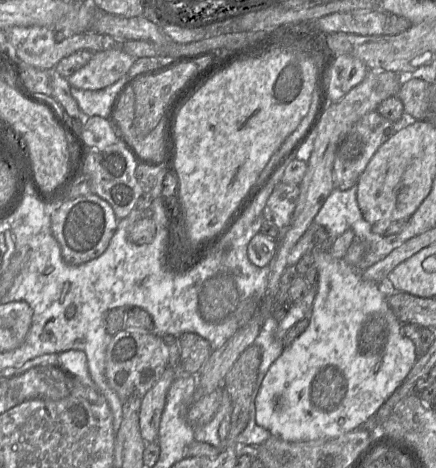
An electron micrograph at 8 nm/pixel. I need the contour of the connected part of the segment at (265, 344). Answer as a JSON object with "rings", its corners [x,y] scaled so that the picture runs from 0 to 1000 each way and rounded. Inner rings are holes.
{"rings":[[[624,675],[608,679],[601,688],[599,707],[578,735],[601,748],[601,771],[592,793],[594,827],[624,776],[651,748],[647,726],[635,720],[638,692],[638,686]]]}

